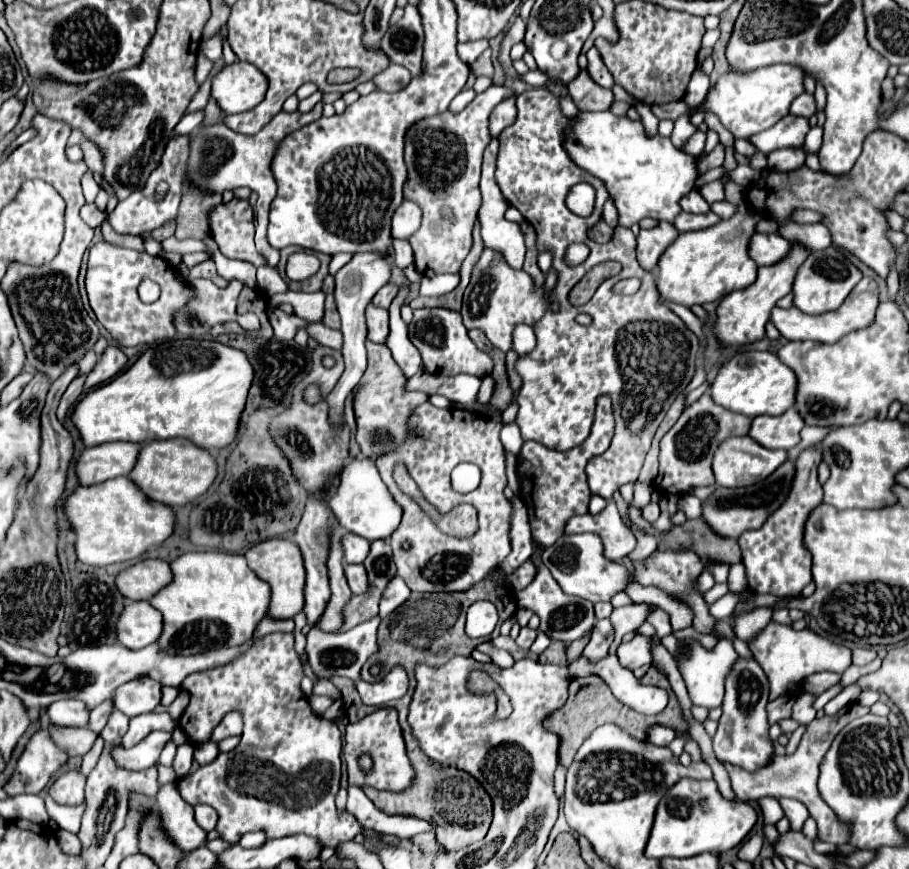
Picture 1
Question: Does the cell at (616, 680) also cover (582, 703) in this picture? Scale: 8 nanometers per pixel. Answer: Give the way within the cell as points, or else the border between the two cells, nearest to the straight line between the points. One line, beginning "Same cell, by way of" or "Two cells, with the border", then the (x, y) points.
Two cells, with the border (598, 677), (601, 677), (606, 682), (614, 697), (624, 705), (631, 707), (633, 712), (638, 712), (645, 716), (654, 716), (661, 713)

